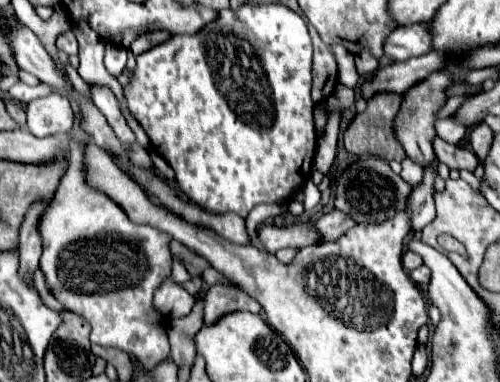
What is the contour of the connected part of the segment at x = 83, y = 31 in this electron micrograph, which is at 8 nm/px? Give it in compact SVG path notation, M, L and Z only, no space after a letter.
M85 18L73 20L71 30L79 42L79 74L85 82L91 84L105 84L111 86L115 96L127 109L127 101L124 96L123 86L109 76L109 72L103 66L103 52L105 52L105 40L87 24Z

